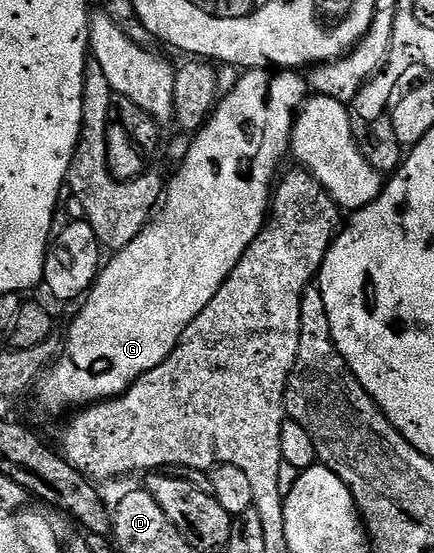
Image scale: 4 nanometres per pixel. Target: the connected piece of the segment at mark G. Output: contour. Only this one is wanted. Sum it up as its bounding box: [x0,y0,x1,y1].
[37,68,308,414]

